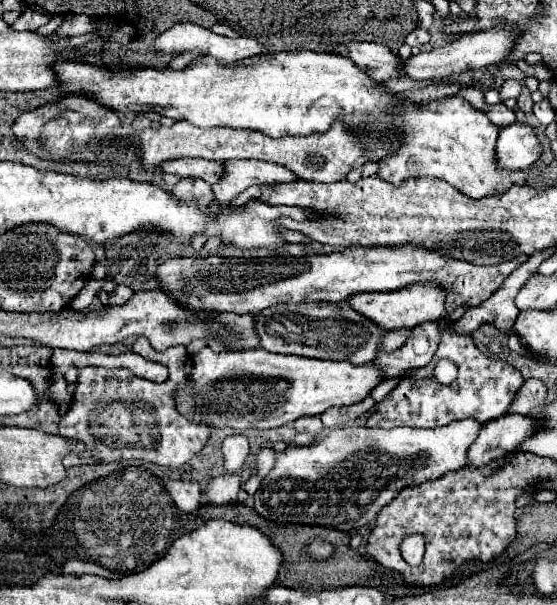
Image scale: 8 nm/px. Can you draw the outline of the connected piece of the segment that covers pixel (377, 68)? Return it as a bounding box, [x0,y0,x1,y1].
[332,42,402,80]

